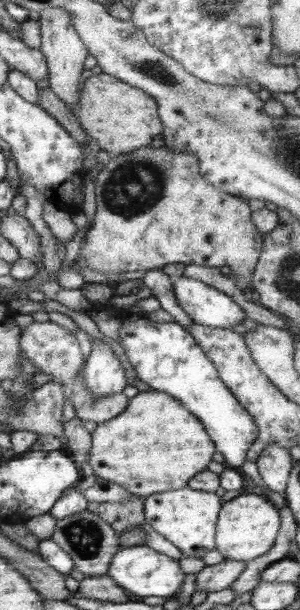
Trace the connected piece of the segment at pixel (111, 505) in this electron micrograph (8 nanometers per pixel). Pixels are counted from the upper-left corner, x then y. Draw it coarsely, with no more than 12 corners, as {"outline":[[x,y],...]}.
{"outline":[[144,499],[90,502],[118,533],[146,522]]}

